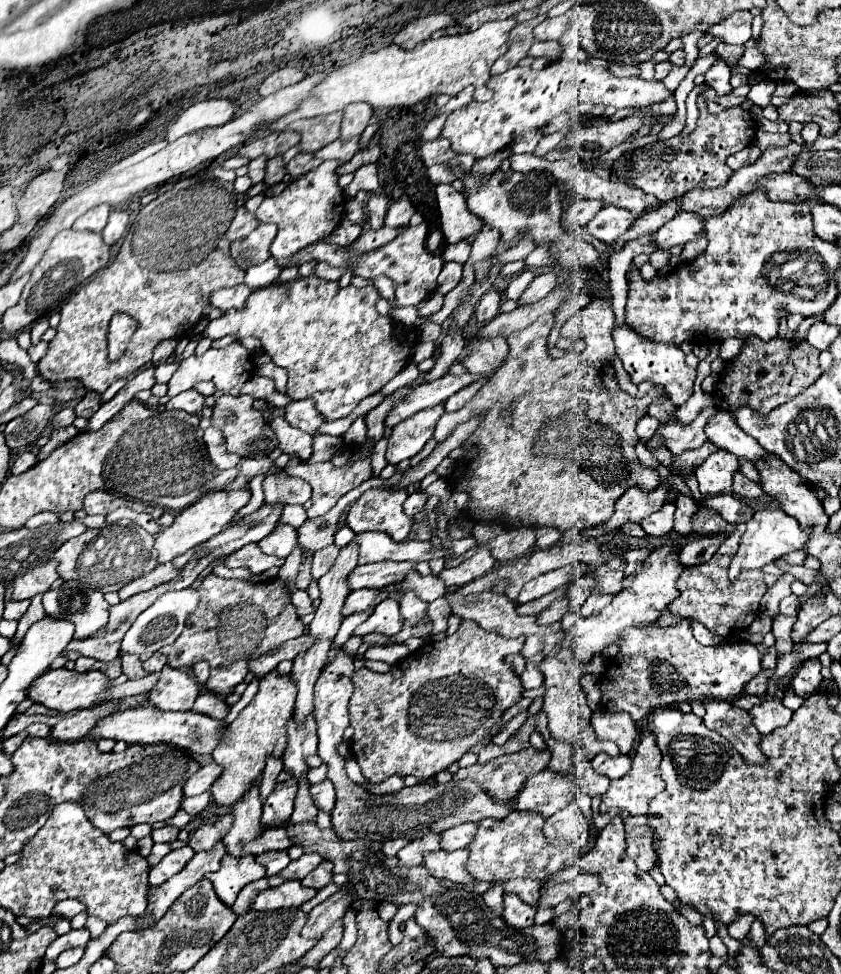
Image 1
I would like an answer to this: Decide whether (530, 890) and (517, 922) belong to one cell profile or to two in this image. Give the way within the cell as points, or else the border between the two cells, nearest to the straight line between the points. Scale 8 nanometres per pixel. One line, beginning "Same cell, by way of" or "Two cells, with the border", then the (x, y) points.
Two cells, with the border (504, 894), (516, 894), (516, 896), (519, 896), (526, 904), (537, 907)

